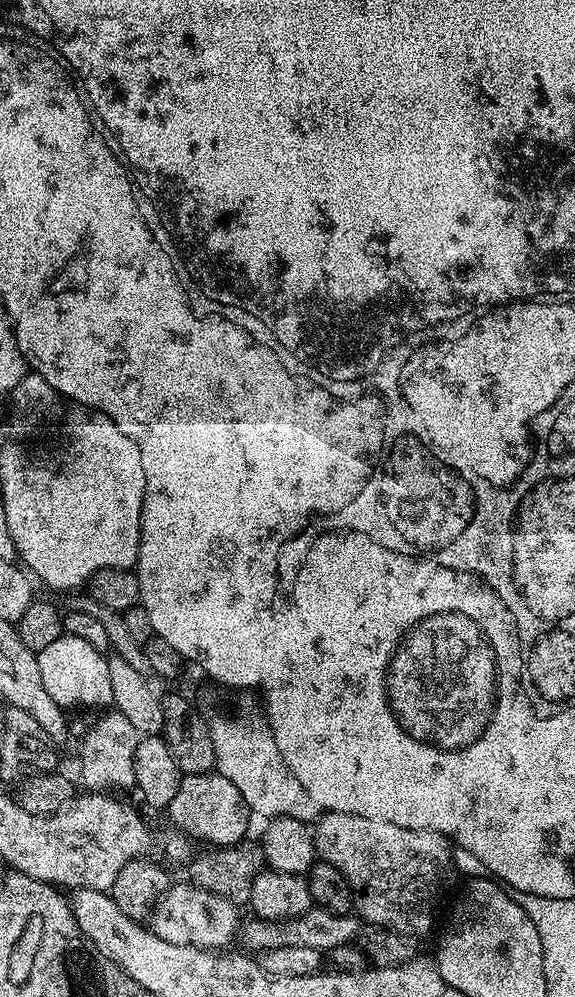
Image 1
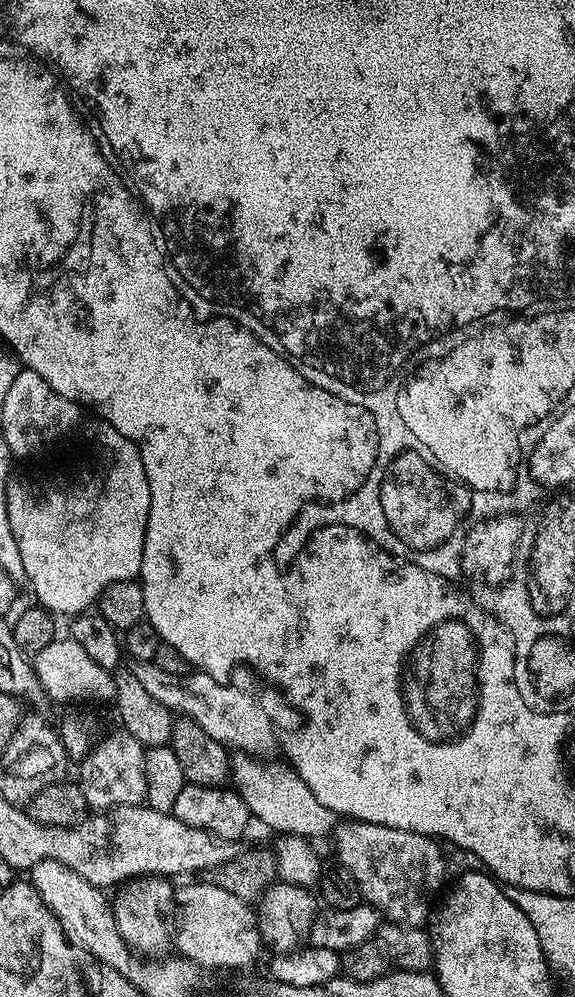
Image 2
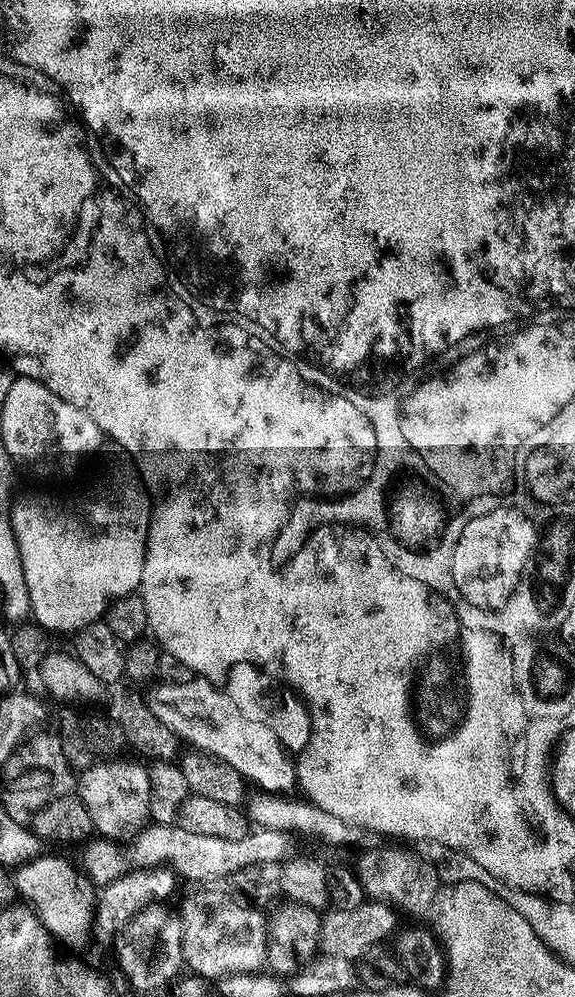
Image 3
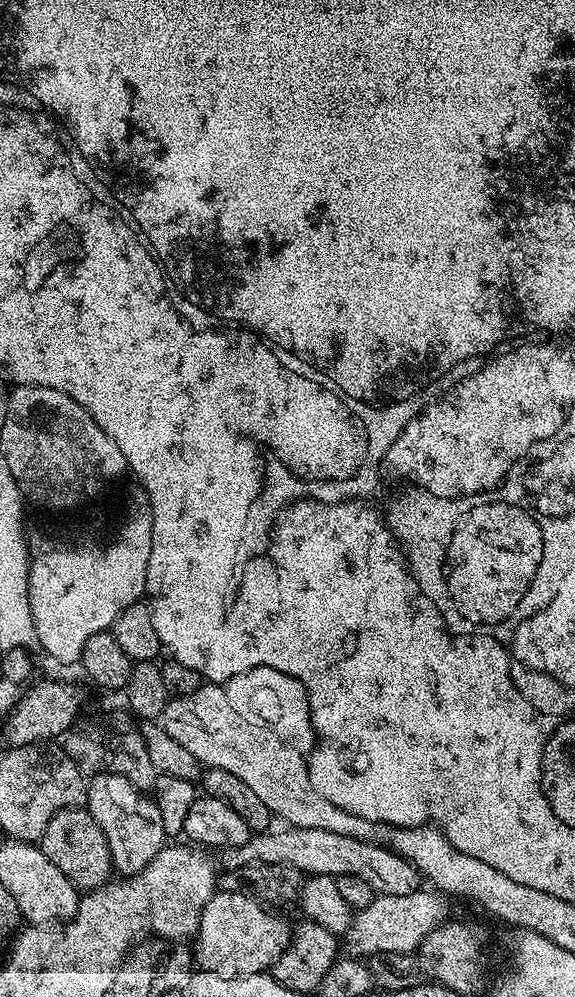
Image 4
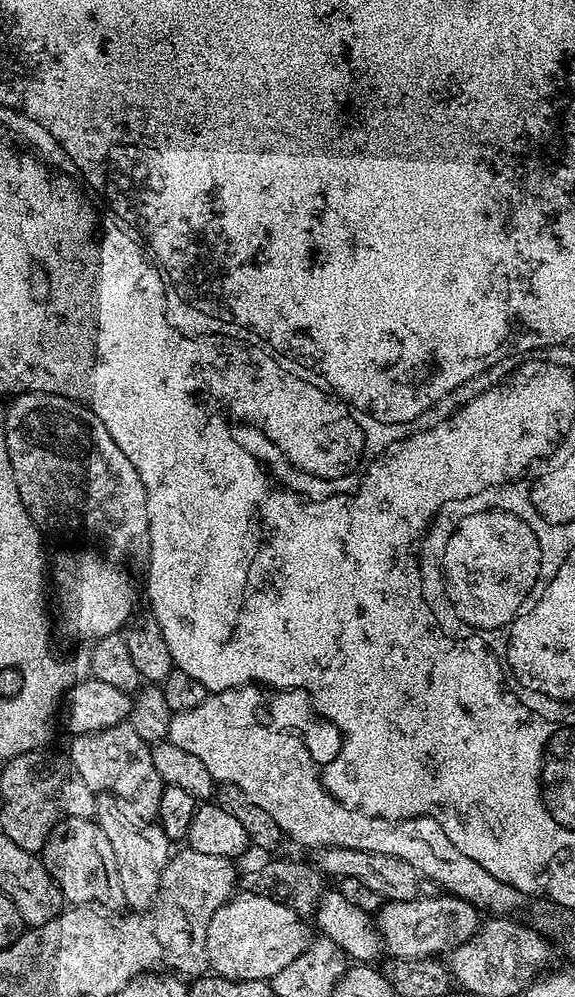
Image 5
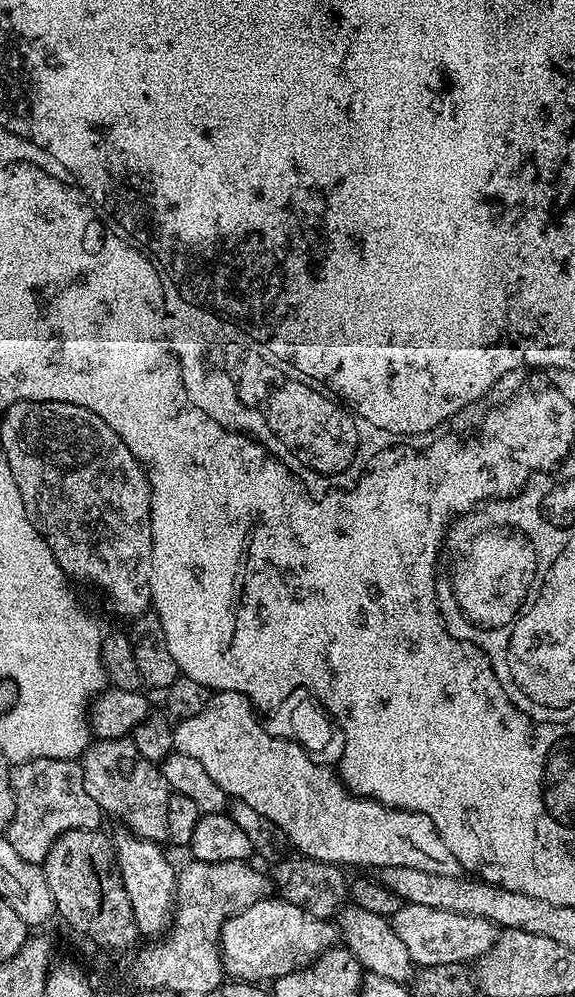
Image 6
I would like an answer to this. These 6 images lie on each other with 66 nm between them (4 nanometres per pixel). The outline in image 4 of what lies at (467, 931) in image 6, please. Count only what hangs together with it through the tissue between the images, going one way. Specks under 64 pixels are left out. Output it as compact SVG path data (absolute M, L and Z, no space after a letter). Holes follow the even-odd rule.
M417 890L410 894L390 894L389 896L376 895L370 902L370 906L359 909L353 915L352 925L348 927L348 931L343 933L342 940L348 943L348 948L353 957L367 958L375 952L402 952L412 954L420 947L420 943L426 939L435 928L440 927L449 919L448 904L439 891L428 890L432 892L424 892L425 890Z

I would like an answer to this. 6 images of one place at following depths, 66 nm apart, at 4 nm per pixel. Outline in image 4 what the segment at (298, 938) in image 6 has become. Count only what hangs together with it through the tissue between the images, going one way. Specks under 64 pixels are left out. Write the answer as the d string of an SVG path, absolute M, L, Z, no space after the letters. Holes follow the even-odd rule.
M218 890L206 902L202 910L200 925L194 937L194 960L205 972L213 972L219 976L249 976L259 972L268 972L277 958L284 953L286 946L292 941L293 929L280 916L275 916L271 907L258 903L252 896L241 892L225 892Z

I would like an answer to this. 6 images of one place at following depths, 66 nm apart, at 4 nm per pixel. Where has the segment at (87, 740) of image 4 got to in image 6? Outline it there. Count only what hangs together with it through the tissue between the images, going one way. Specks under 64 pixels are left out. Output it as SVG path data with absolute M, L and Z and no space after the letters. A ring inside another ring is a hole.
M130 738L123 740L96 740L88 745L82 755L82 767L84 770L84 785L86 794L98 802L101 813L105 817L113 816L121 820L123 827L143 840L157 842L167 841L166 834L166 802L170 795L170 789L166 778L160 773L157 765L151 764L142 754L138 754L138 746Z

